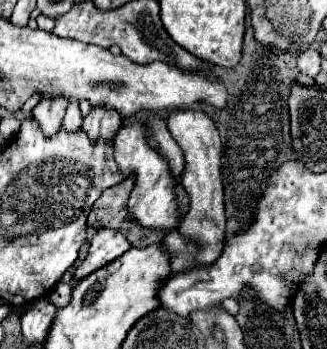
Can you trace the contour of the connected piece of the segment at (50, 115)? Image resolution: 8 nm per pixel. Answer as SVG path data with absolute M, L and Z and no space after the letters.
M43 98L33 108L33 118L39 122L45 136L55 136L55 132L61 130L67 104L67 98Z

